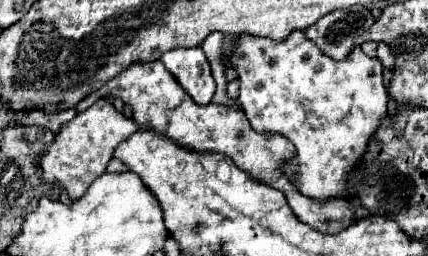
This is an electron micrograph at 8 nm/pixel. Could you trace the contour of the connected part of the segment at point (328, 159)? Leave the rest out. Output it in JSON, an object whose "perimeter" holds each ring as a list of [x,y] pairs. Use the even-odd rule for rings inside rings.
{"perimeter":[[[294,30],[294,32],[288,34],[288,38],[284,38],[284,40],[280,40],[280,42],[276,42],[276,40],[272,40],[272,38],[260,38],[260,36],[252,36],[252,34],[242,34],[242,36],[236,38],[236,50],[234,50],[230,62],[232,62],[232,68],[234,68],[236,74],[238,74],[240,84],[242,84],[242,86],[240,86],[240,106],[242,106],[242,110],[246,112],[246,116],[248,116],[252,128],[254,128],[254,130],[266,130],[266,132],[278,132],[278,134],[286,136],[286,138],[294,144],[294,148],[296,148],[296,154],[294,154],[290,160],[286,160],[286,162],[282,164],[282,172],[286,174],[286,178],[290,178],[290,182],[292,182],[304,196],[310,196],[310,198],[314,198],[314,200],[348,198],[348,192],[346,192],[346,176],[348,176],[348,172],[356,166],[356,162],[360,160],[362,152],[366,152],[368,138],[374,134],[374,130],[378,128],[382,116],[384,116],[386,110],[388,110],[388,94],[386,94],[386,88],[384,88],[384,82],[382,82],[382,64],[380,64],[380,60],[366,56],[360,46],[354,46],[354,50],[350,52],[348,58],[344,58],[344,60],[334,60],[334,58],[322,54],[322,52],[318,50],[318,46],[314,46],[302,30]]]}

